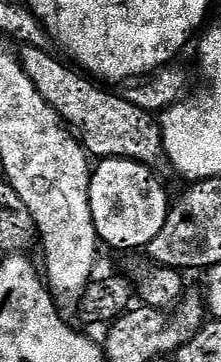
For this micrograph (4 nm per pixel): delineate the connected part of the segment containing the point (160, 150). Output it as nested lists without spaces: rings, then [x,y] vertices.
[[[26,44],[19,53],[21,66],[23,71],[27,71],[31,83],[35,83],[39,95],[47,99],[49,106],[85,146],[86,153],[97,159],[126,157],[150,167],[157,167],[160,161],[166,160],[161,123],[154,114],[131,103],[128,96],[116,97],[108,93],[105,90],[108,88],[102,87],[60,56],[52,57],[49,52],[48,48]]]

